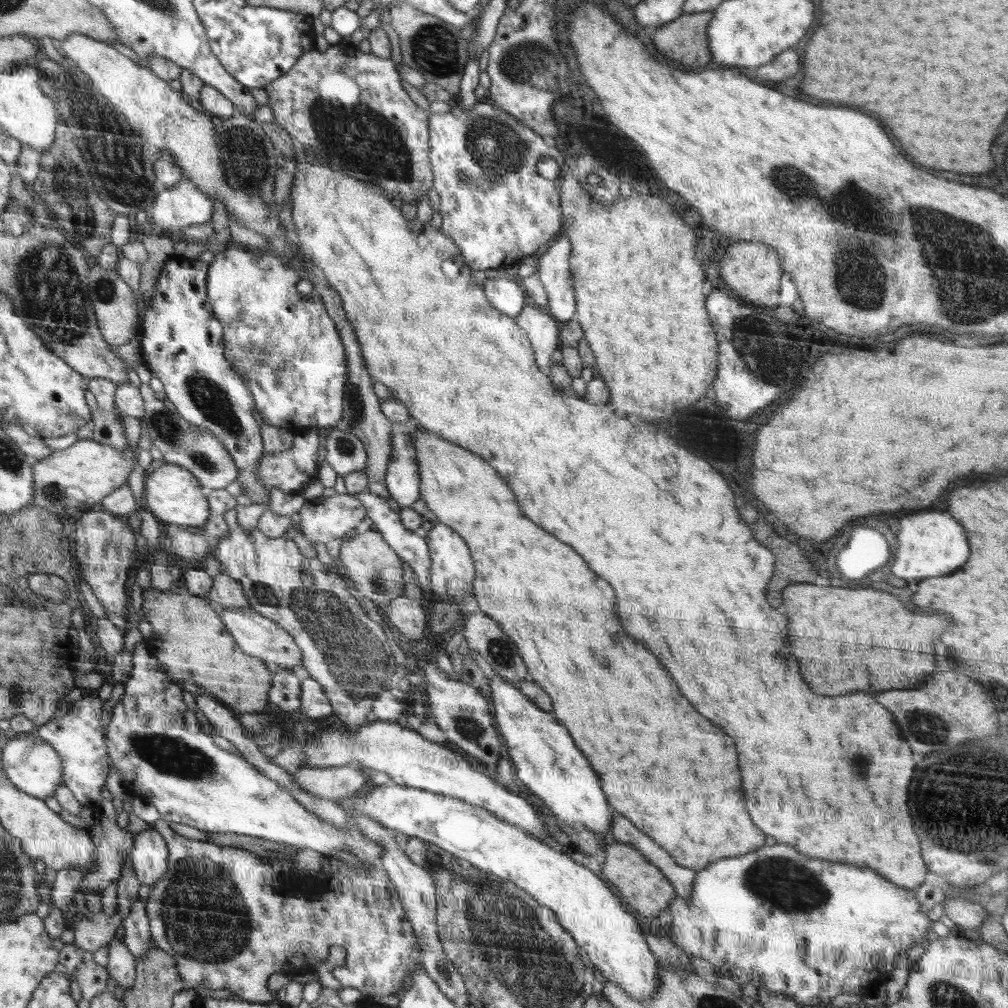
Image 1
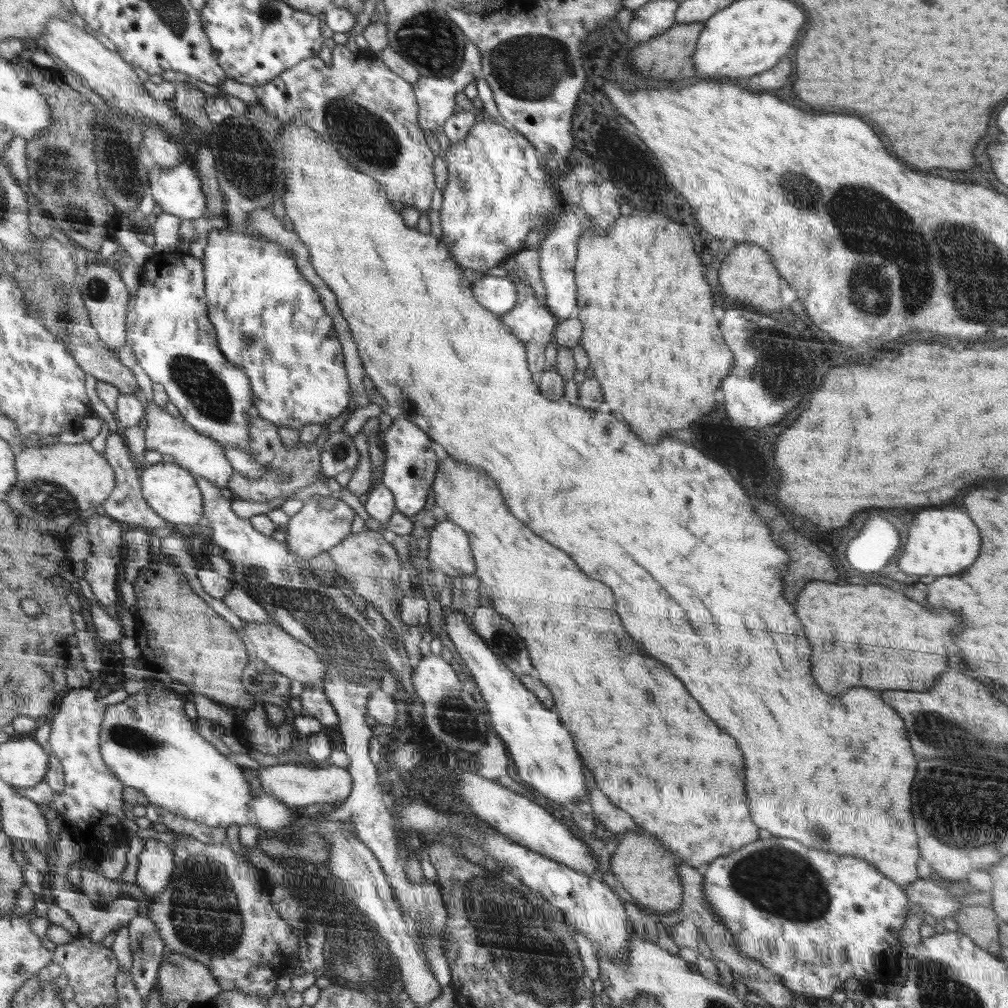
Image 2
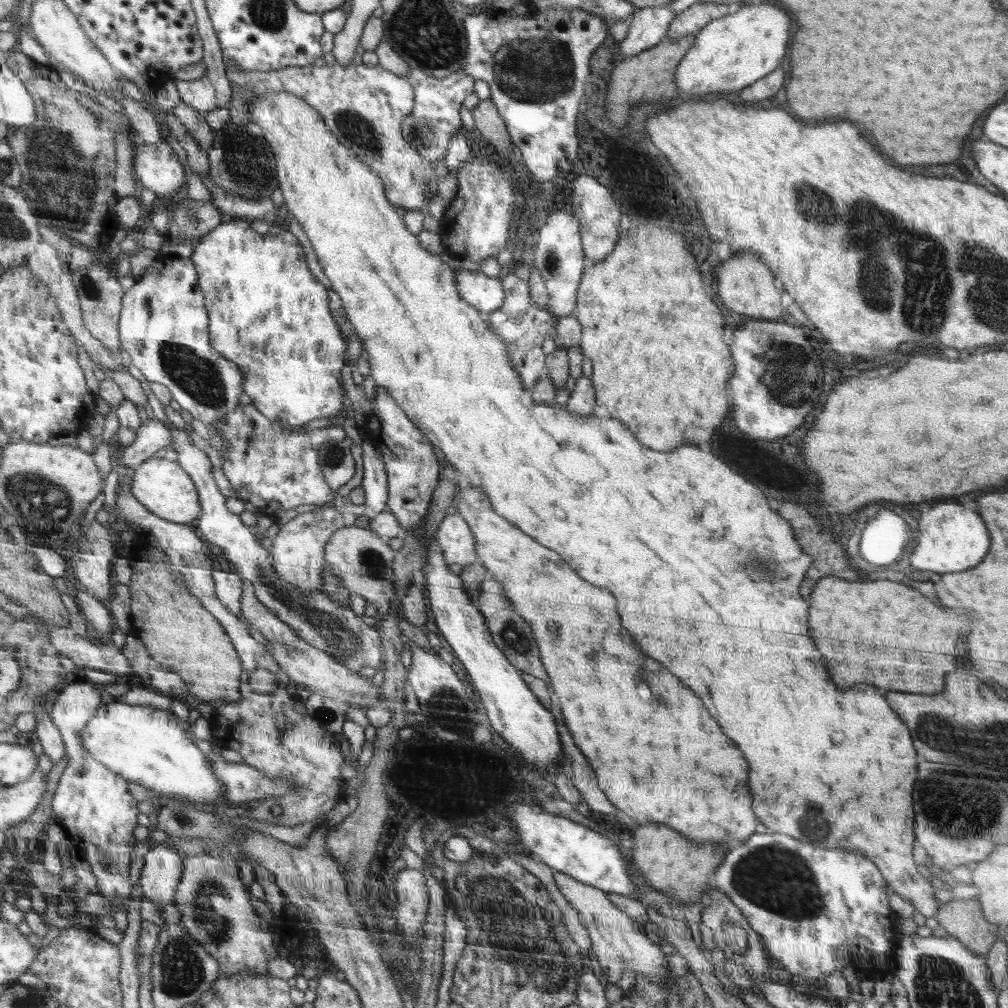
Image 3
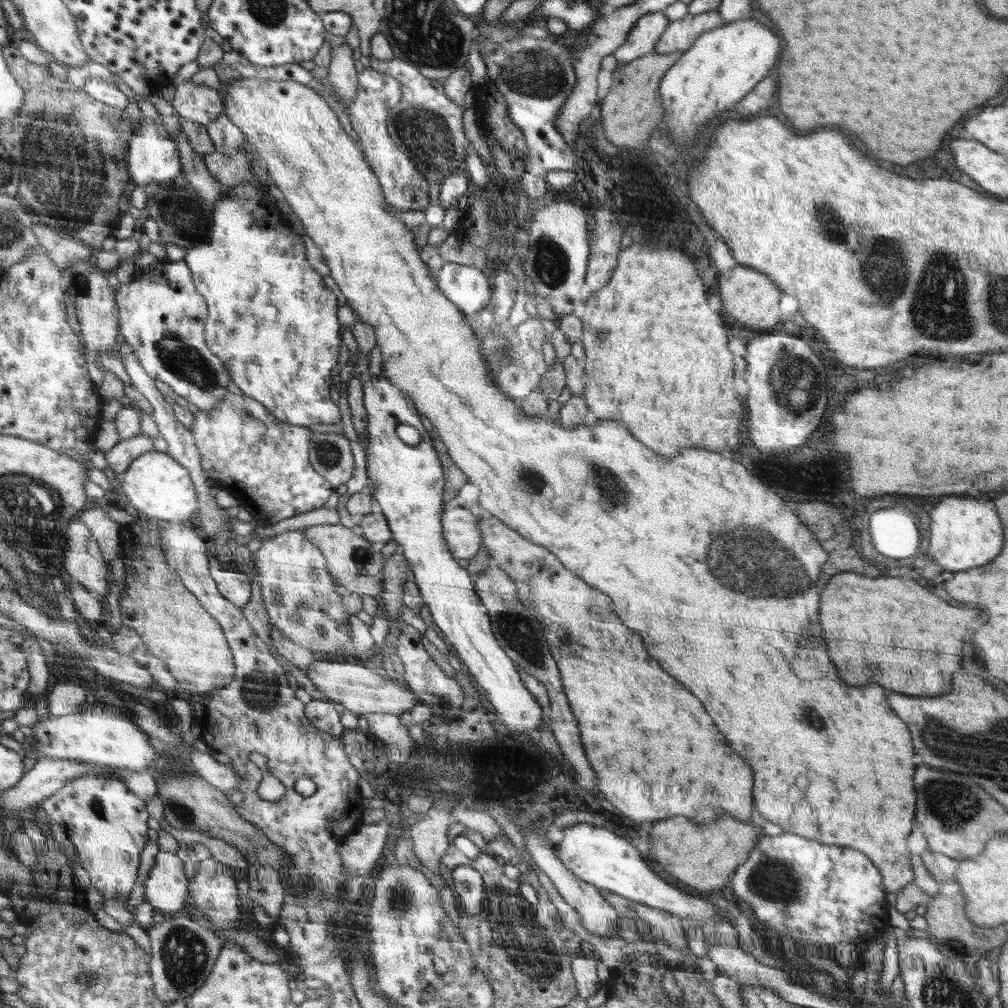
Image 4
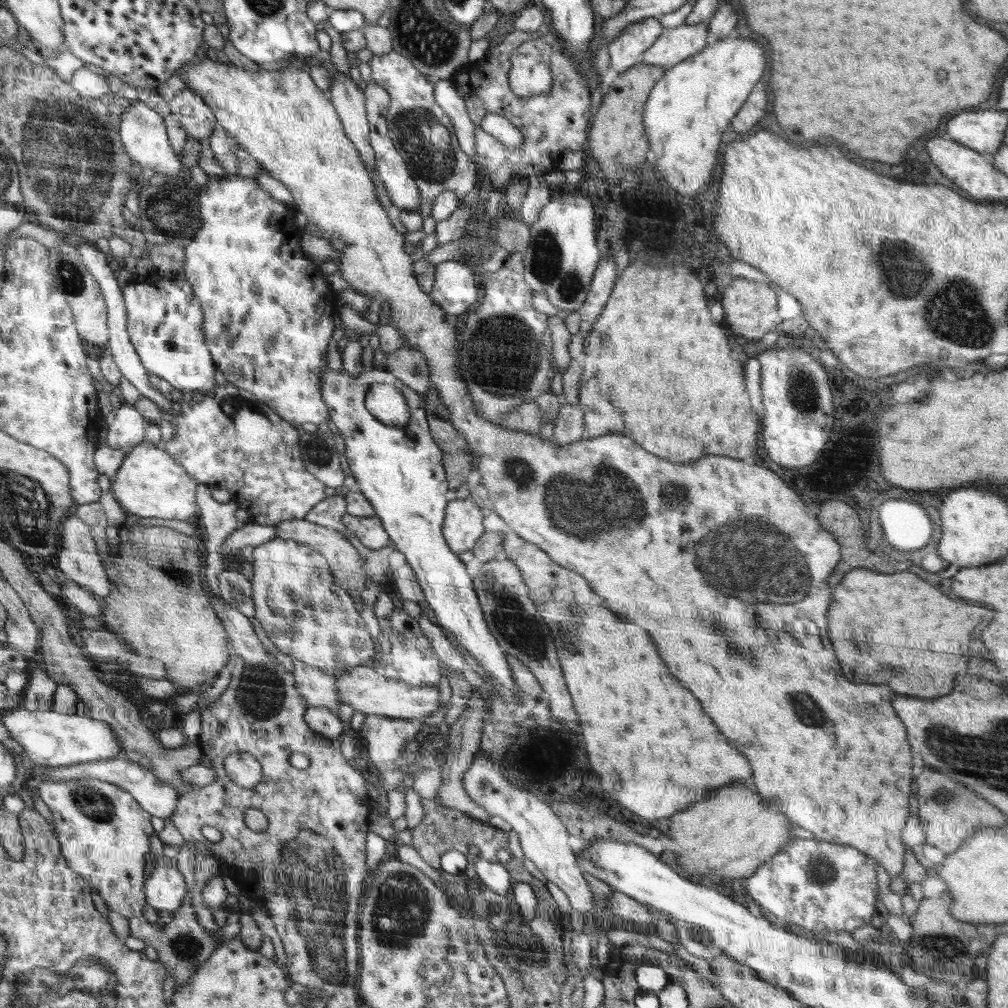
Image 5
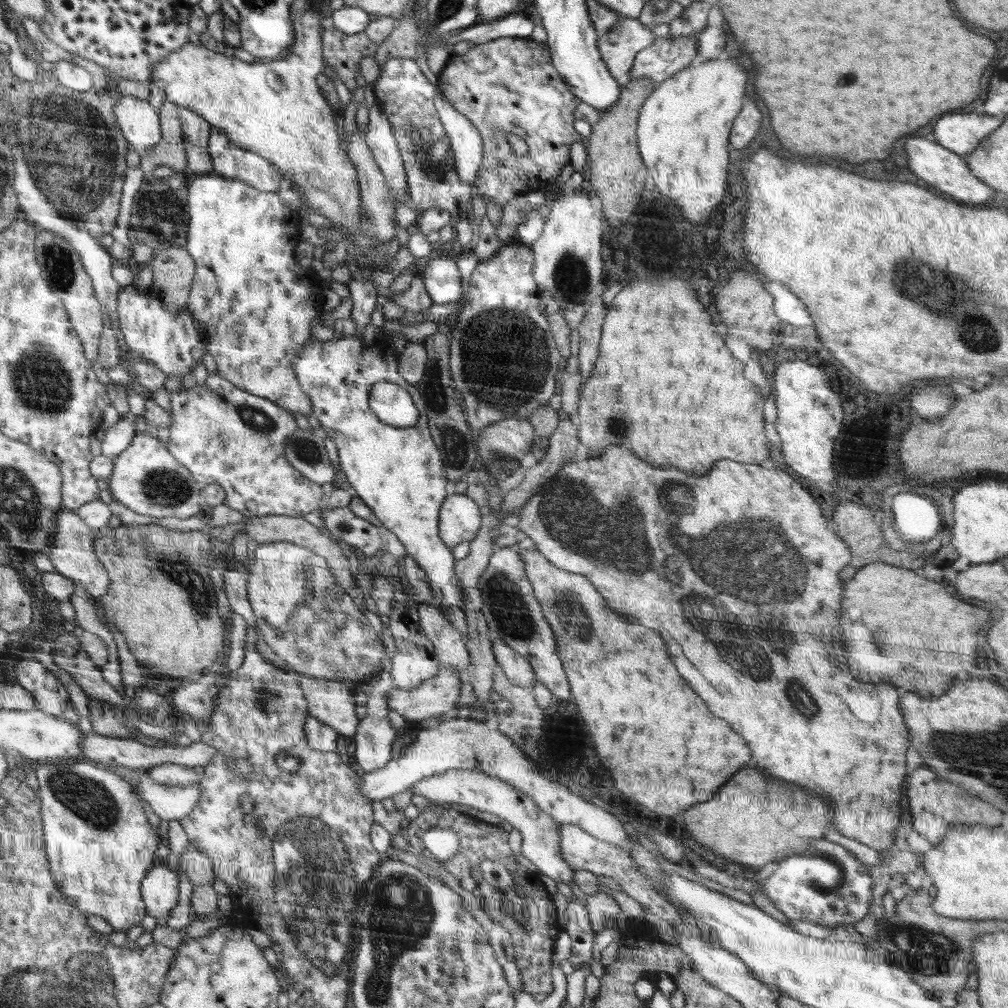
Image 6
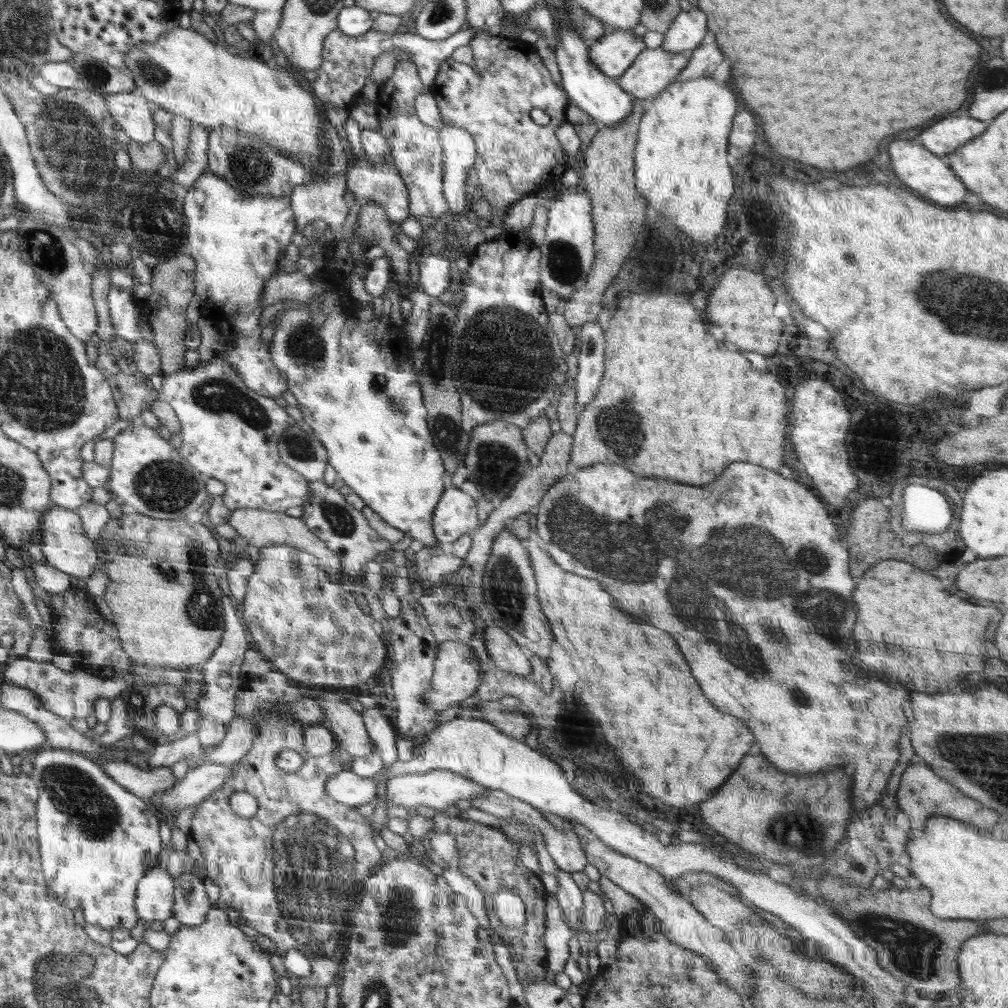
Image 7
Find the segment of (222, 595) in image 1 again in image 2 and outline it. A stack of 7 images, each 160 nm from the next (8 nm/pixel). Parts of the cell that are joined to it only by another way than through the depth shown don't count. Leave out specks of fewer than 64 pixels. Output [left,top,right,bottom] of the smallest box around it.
[222,584,274,624]

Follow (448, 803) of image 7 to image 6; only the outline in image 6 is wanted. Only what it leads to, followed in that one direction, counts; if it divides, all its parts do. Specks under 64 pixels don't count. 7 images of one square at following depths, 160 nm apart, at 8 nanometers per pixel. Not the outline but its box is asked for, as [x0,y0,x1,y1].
[410,769,575,886]

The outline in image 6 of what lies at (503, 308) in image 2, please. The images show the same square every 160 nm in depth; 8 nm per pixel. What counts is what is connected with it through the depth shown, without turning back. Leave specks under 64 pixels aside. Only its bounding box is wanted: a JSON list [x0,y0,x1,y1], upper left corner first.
[419,258,464,305]

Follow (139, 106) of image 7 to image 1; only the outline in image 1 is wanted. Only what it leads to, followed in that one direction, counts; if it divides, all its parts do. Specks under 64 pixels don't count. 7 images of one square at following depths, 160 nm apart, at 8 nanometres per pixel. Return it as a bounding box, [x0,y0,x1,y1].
[150,178,214,233]

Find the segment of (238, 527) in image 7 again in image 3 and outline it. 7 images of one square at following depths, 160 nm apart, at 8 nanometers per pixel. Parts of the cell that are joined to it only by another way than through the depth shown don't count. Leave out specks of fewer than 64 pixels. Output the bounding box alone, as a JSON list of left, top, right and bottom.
[325,524,396,617]

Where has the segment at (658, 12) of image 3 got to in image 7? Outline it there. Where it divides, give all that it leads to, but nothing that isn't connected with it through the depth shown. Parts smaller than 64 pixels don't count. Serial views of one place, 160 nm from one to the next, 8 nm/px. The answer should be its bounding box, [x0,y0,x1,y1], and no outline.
[589,28,646,79]

